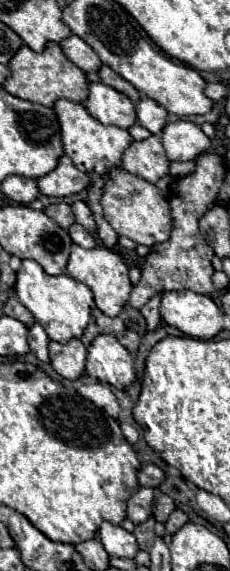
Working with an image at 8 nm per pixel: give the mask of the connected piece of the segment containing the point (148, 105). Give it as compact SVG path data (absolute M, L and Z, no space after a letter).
M141 98L137 102L137 124L153 134L161 134L167 124L167 110L151 98Z

